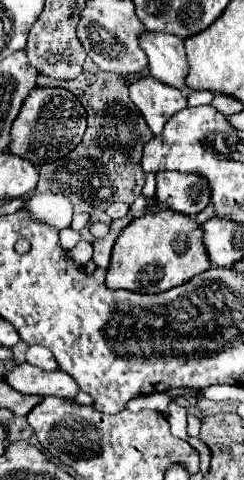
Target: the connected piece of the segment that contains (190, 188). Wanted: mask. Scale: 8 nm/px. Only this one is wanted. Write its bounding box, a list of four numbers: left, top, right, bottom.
[156,170,210,216]

